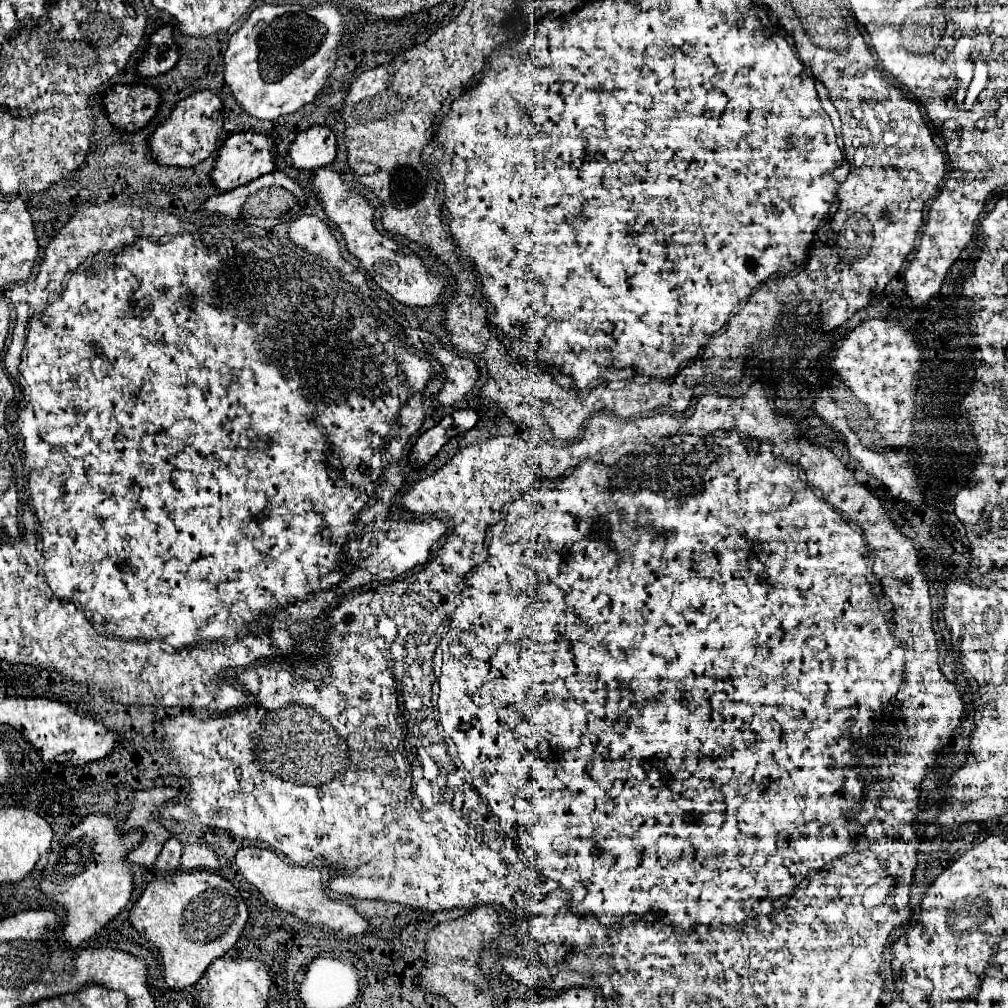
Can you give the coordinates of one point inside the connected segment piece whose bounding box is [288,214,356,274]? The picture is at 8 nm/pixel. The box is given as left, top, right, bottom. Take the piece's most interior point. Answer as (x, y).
(310, 233)

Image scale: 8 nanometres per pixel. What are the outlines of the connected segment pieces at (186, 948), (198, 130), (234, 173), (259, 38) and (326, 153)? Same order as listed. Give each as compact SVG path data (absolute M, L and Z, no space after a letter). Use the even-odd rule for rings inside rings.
M182 872L156 878L132 906L128 922L152 942L164 962L164 982L172 990L196 984L208 966L240 938L248 908L236 886L214 872Z
M204 90L196 92L184 100L180 100L172 114L158 124L154 134L148 138L148 150L160 166L180 166L190 168L202 160L206 160L218 144L222 134L222 100L218 94Z
M238 132L238 134L228 136L216 152L216 162L214 162L214 168L212 168L212 184L220 192L228 192L228 190L234 190L242 184L256 180L258 176L272 172L274 170L274 152L276 152L274 140L266 134Z
M264 4L260 8L256 8L248 20L242 24L240 30L236 30L232 36L230 36L230 42L228 42L228 48L226 48L226 54L224 54L224 84L232 90L232 96L236 98L238 106L252 118L258 118L258 120L276 120L280 116L286 116L286 114L292 114L296 110L300 110L304 104L310 104L316 94L320 92L320 88L326 84L326 78L328 78L328 72L336 66L336 48L340 46L340 38L342 38L342 30L346 28L346 22L342 18L342 14L338 12L336 6L332 4L326 4L324 8L304 8L302 6L296 6L296 4Z
M312 126L300 132L290 144L286 164L298 170L316 170L336 158L336 138L324 126Z

